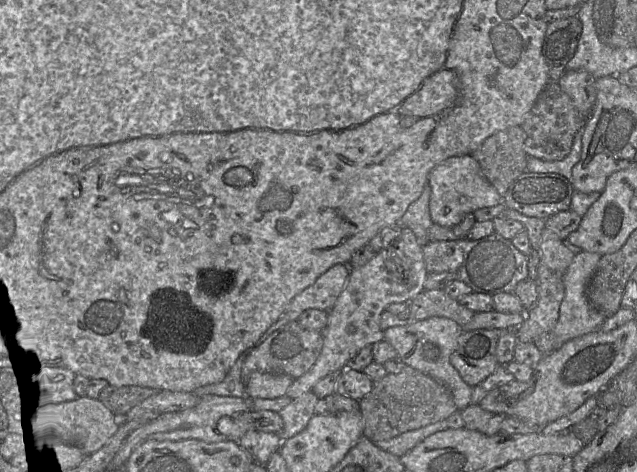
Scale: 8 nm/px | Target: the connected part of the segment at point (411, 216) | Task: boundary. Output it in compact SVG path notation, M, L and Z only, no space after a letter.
M426 184L420 197L409 205L400 219L400 225L412 230L422 247L428 243L428 230L433 225L429 209L430 196L431 189Z

